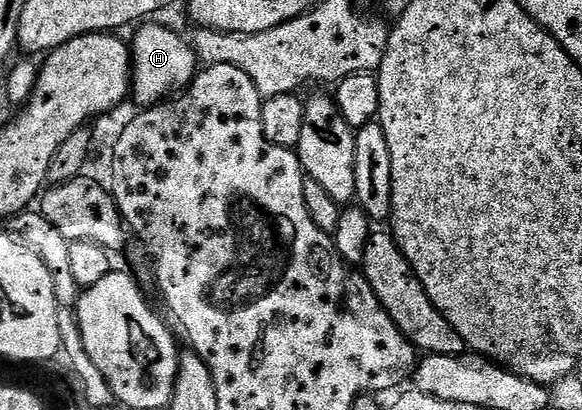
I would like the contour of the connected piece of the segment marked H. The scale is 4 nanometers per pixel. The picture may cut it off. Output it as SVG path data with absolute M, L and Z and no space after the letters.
M154 22L143 23L132 39L132 100L142 104L138 106L153 106L185 89L200 68L198 55L187 37L185 40L162 24L150 23Z

